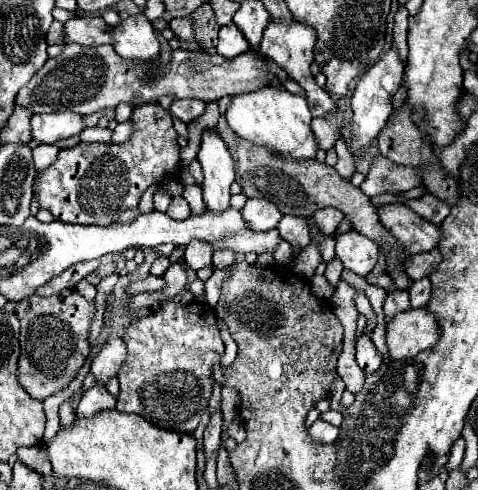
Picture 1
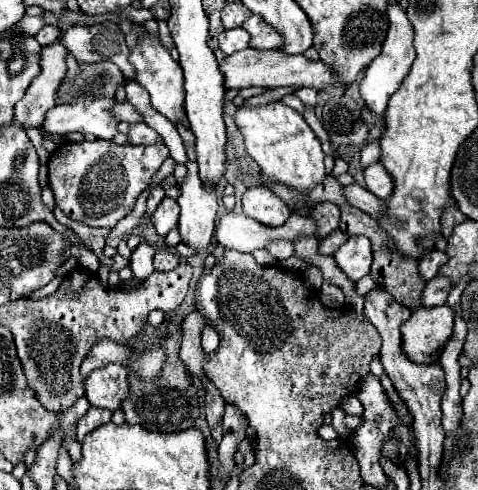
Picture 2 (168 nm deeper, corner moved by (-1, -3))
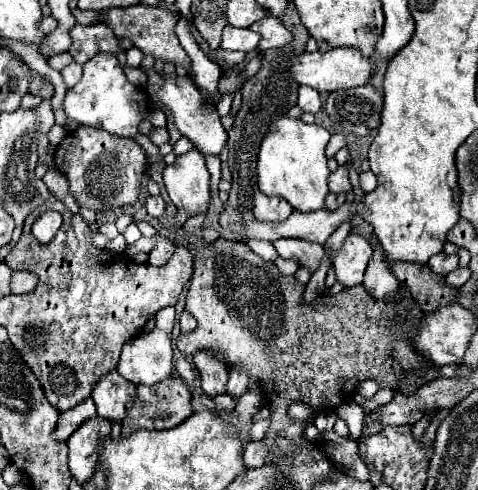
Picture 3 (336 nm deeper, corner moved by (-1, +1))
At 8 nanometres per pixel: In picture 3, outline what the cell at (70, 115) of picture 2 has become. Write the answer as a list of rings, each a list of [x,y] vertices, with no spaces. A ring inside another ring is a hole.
[[[97,54],[91,62],[83,64],[83,78],[73,88],[67,90],[63,102],[65,114],[77,124],[99,126],[107,132],[115,132],[115,136],[137,136],[139,122],[151,110],[149,96],[131,84],[125,78],[123,68],[119,66],[115,54]]]

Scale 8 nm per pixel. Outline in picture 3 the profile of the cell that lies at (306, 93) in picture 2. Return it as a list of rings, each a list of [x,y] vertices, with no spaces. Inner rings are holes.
[[[301,85],[298,90],[297,108],[294,106],[287,113],[291,118],[300,118],[304,112],[312,114],[318,113],[322,108],[320,94],[315,89]]]

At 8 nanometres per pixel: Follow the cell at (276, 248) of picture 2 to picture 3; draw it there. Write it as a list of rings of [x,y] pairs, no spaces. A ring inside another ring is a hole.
[[[281,238],[273,242],[277,254],[285,260],[295,260],[301,268],[307,268],[315,272],[321,266],[323,260],[323,246],[321,244],[311,244],[307,240],[295,240],[295,238]]]

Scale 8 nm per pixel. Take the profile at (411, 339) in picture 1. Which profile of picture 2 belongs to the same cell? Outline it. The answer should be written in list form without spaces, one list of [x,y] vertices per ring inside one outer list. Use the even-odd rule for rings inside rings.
[[[447,304],[435,306],[435,308],[421,306],[421,308],[413,310],[413,314],[407,322],[403,322],[403,328],[401,328],[403,352],[415,364],[429,364],[431,358],[435,356],[435,352],[451,338],[451,334],[453,334],[453,310]]]

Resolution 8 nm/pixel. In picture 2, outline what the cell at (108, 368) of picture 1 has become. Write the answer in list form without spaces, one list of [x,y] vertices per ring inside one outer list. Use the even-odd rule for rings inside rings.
[[[105,364],[93,370],[85,380],[85,396],[91,406],[97,408],[119,408],[127,392],[127,368],[123,368],[123,364]]]

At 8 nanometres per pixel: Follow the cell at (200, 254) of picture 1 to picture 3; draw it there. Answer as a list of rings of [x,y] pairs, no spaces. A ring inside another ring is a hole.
[[[191,150],[177,156],[173,164],[165,166],[163,182],[173,204],[189,210],[191,216],[209,208],[209,172],[201,152]]]

